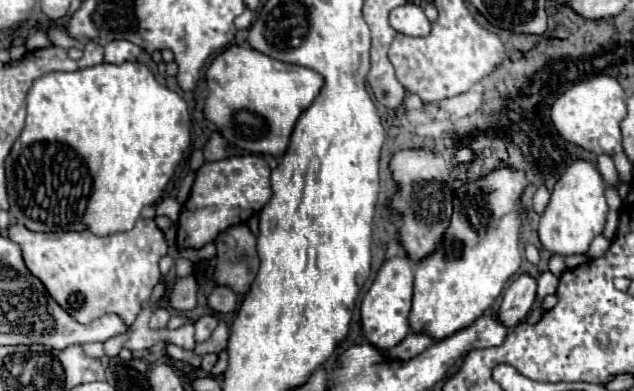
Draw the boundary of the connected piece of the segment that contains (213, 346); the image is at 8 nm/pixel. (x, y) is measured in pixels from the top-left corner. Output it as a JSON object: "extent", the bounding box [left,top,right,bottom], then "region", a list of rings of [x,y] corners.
{"extent":[194,320,230,356],"region":[[[220,320],[220,322],[218,322],[218,326],[216,326],[216,330],[212,332],[212,336],[210,336],[206,342],[196,344],[196,348],[194,348],[194,350],[196,350],[200,356],[210,354],[210,352],[218,354],[218,352],[226,350],[226,346],[228,346],[228,338],[230,338],[228,324],[226,324],[224,320]]]}

